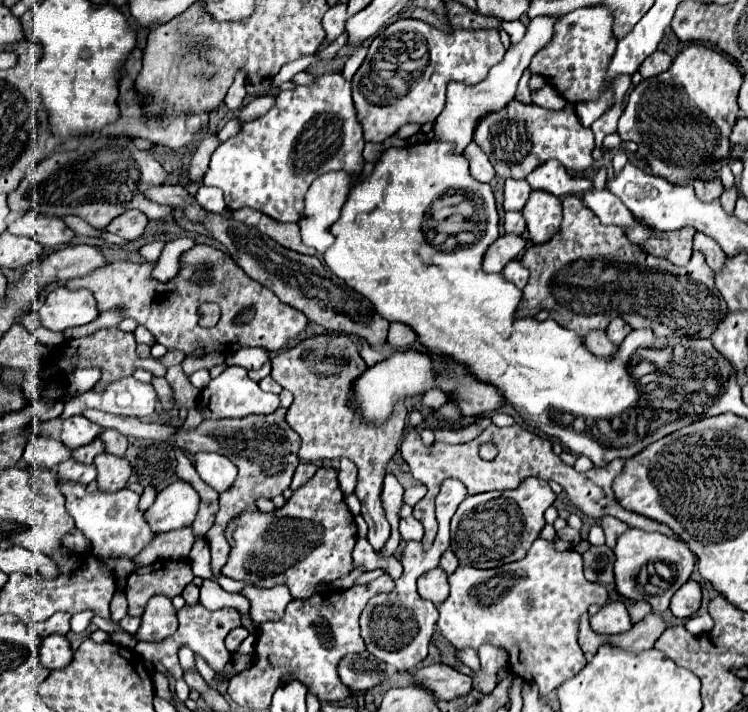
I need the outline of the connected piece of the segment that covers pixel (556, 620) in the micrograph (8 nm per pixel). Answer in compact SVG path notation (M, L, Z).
M536 538L522 560L490 570L458 566L448 582L450 596L440 604L440 634L454 648L478 650L482 644L492 644L506 650L510 672L538 684L540 696L550 694L586 666L578 646L580 616L592 604L604 606L608 590L584 578L580 552L572 548L560 552L552 540Z

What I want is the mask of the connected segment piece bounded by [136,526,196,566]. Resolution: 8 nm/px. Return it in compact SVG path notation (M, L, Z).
M192 526L170 530L168 534L158 534L152 546L148 546L148 550L136 556L136 562L140 566L148 566L148 564L154 564L156 560L180 560L180 558L186 560L194 542L196 542L196 536L192 534Z

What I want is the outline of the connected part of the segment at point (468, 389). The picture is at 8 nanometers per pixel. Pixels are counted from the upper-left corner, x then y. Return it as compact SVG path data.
M444 376L438 378L438 388L452 392L456 388L456 394L452 400L458 400L458 406L462 414L466 416L482 416L496 412L506 402L500 398L498 390L490 384L478 382L472 376Z

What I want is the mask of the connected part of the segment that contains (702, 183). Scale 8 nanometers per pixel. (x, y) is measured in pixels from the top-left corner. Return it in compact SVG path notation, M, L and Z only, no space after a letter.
M716 176L714 180L694 180L692 186L694 186L694 190L696 190L696 196L700 196L700 198L704 198L704 200L720 198L720 194L724 192L724 186L722 186L720 176Z

